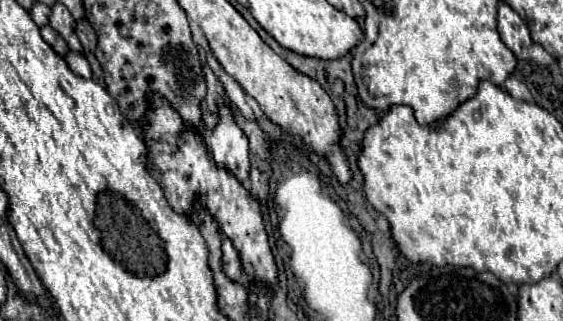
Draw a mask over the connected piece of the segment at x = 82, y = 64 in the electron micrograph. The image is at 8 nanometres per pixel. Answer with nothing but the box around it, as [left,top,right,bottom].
[65,49,91,79]

